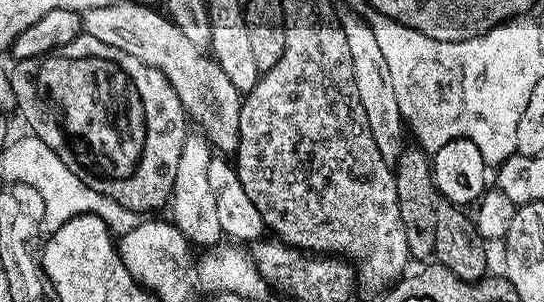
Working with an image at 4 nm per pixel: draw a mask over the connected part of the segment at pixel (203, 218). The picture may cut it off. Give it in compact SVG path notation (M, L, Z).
M195 131L185 139L185 147L181 147L181 163L177 163L177 179L173 183L171 200L169 202L170 220L186 235L192 246L214 247L224 240L221 231L221 218L217 216L217 199L213 199L213 190L209 187L209 163L213 156L213 146L202 132Z

